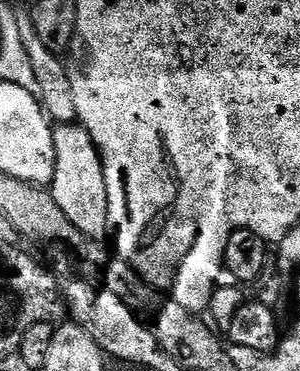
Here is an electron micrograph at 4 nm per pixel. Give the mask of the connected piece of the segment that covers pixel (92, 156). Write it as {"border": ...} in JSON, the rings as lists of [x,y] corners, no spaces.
{"border":[[[58,125],[54,127],[56,149],[56,173],[48,190],[56,205],[60,205],[64,217],[84,233],[87,241],[102,241],[111,234],[108,217],[108,189],[104,179],[102,158],[92,137],[80,125]]]}

